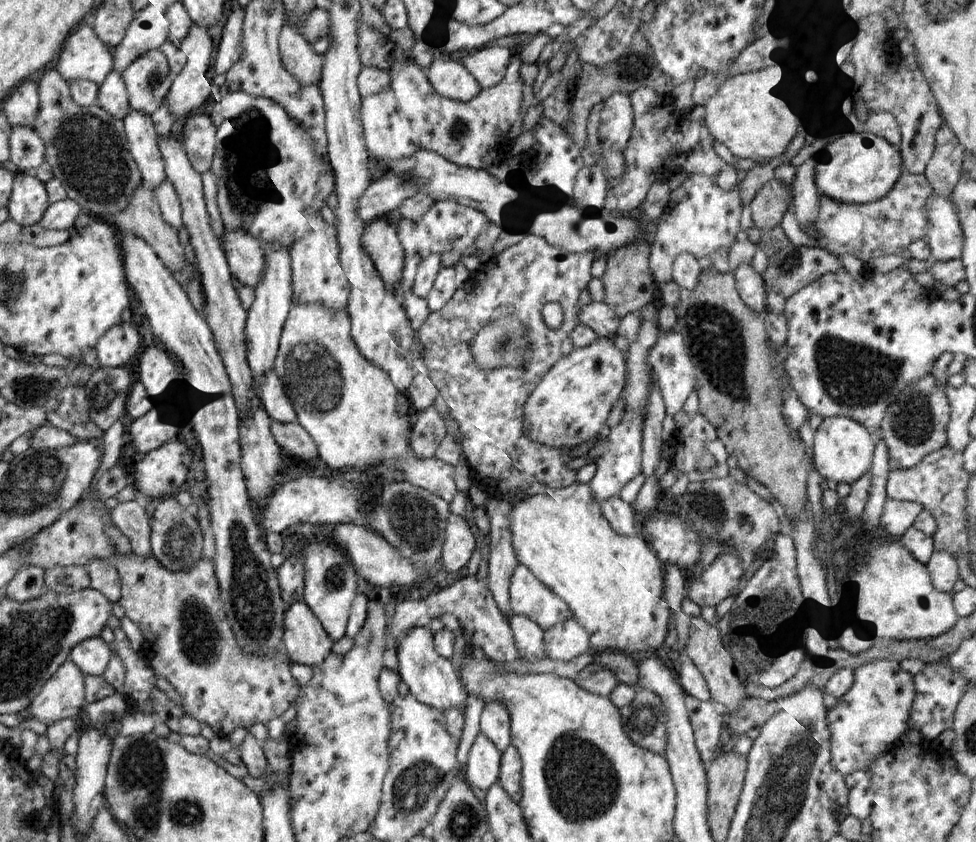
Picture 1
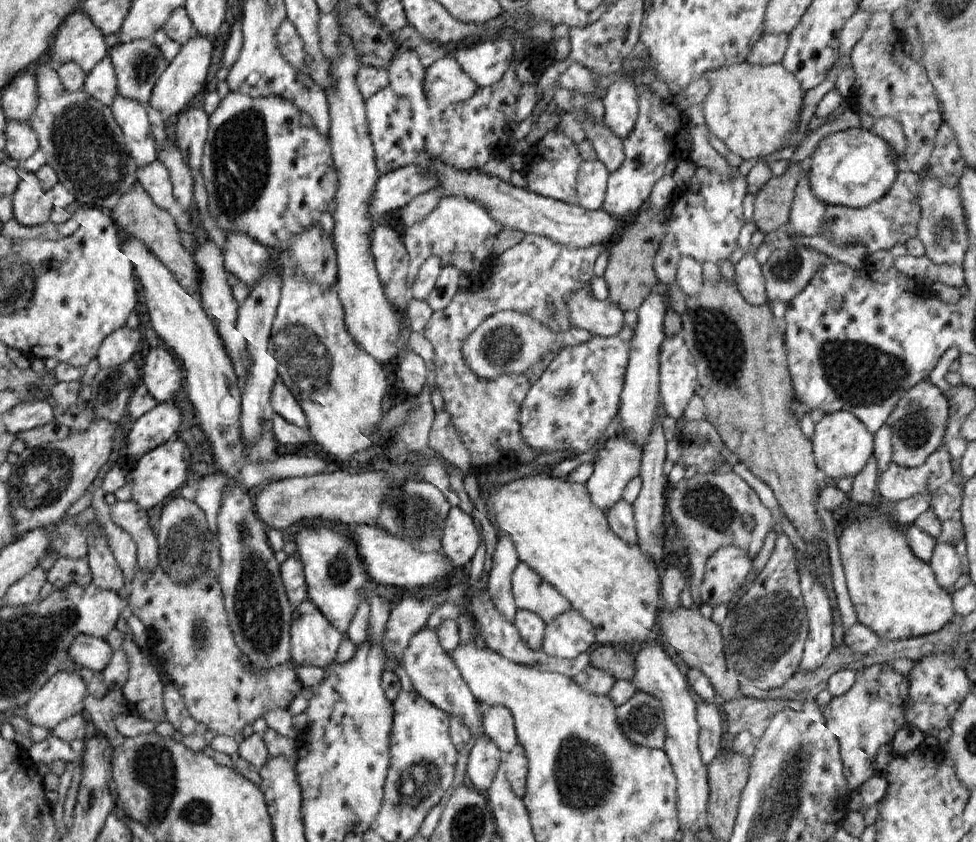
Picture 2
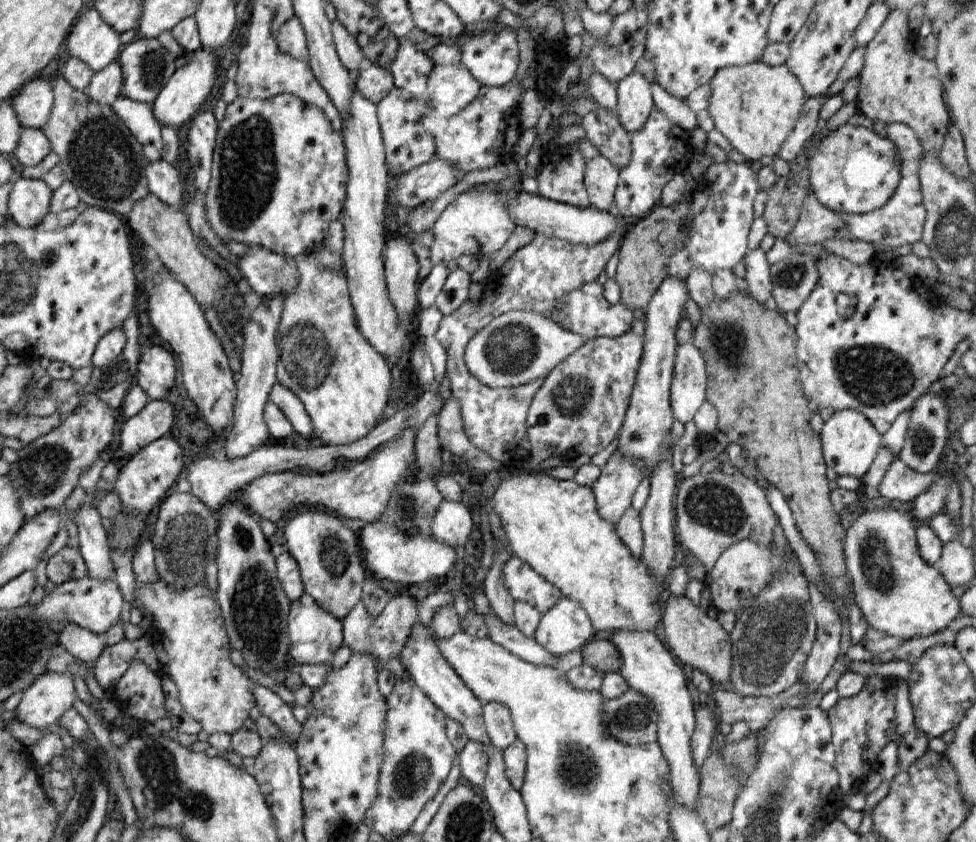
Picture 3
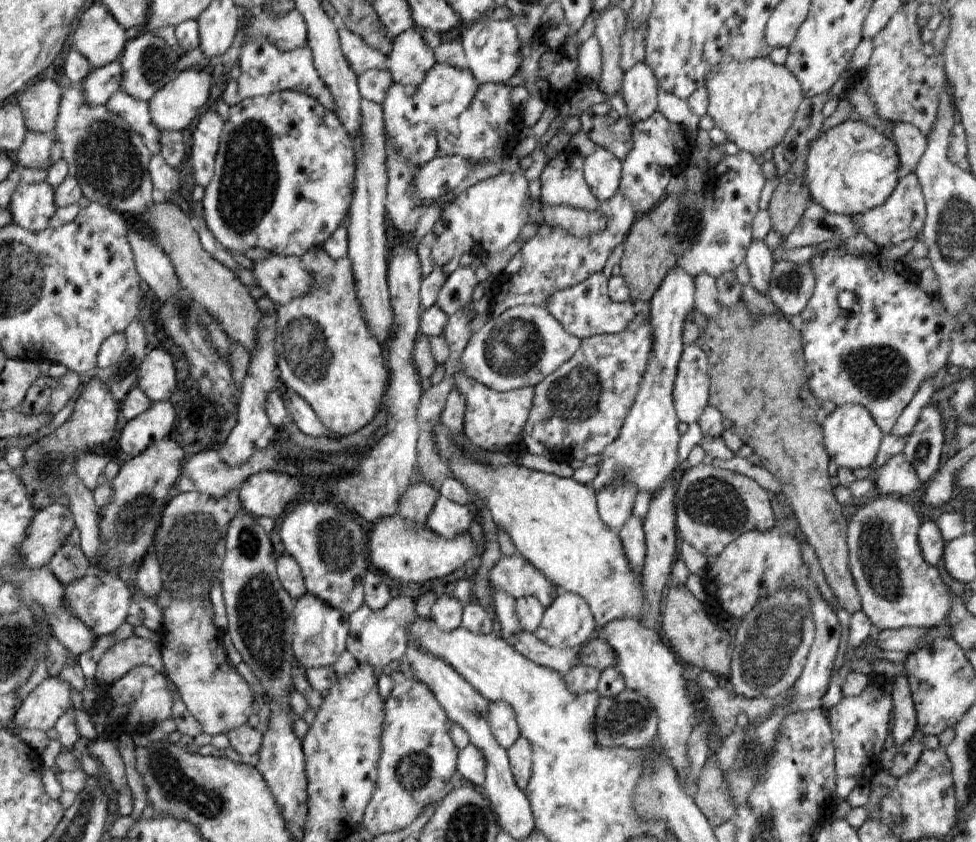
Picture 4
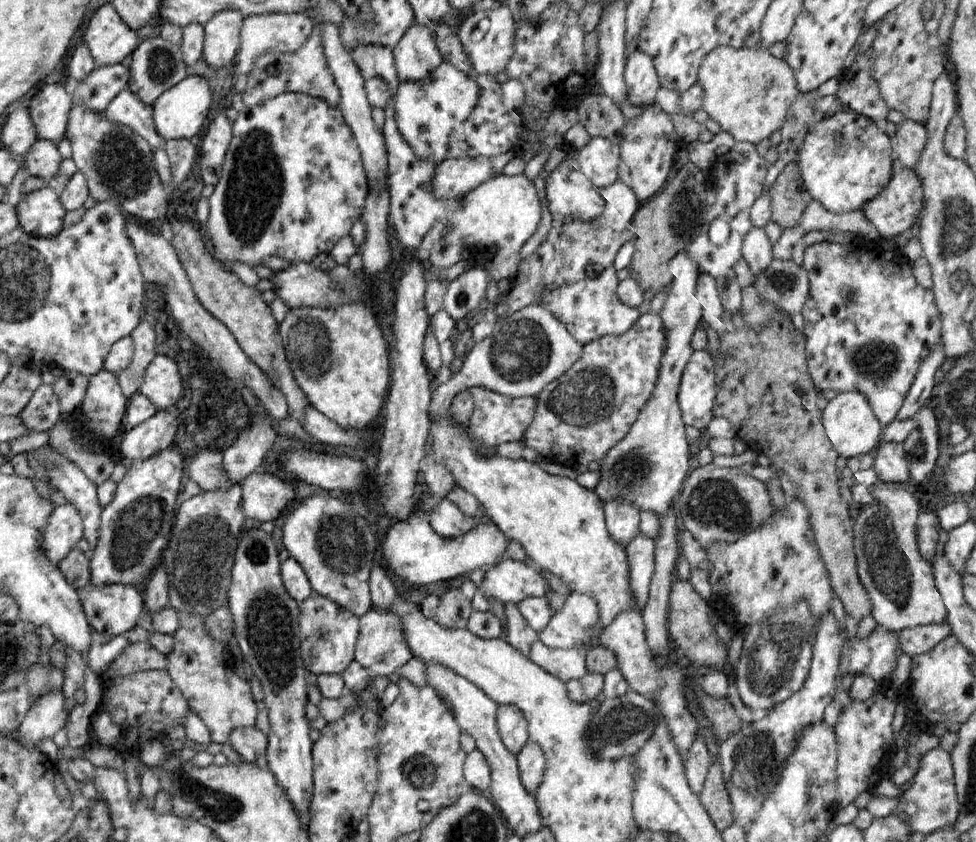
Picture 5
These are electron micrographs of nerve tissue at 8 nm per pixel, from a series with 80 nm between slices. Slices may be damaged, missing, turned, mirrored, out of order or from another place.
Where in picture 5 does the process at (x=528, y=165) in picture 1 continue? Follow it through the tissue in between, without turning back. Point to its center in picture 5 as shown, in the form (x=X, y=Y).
(x=569, y=193)

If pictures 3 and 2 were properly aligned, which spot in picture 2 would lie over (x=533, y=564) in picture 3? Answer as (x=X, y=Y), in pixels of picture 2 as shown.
(x=539, y=568)

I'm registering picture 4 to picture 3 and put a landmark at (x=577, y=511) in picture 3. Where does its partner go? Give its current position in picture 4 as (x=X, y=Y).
(x=577, y=511)

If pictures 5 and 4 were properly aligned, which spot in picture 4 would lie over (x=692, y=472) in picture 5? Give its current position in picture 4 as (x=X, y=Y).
(x=688, y=467)

